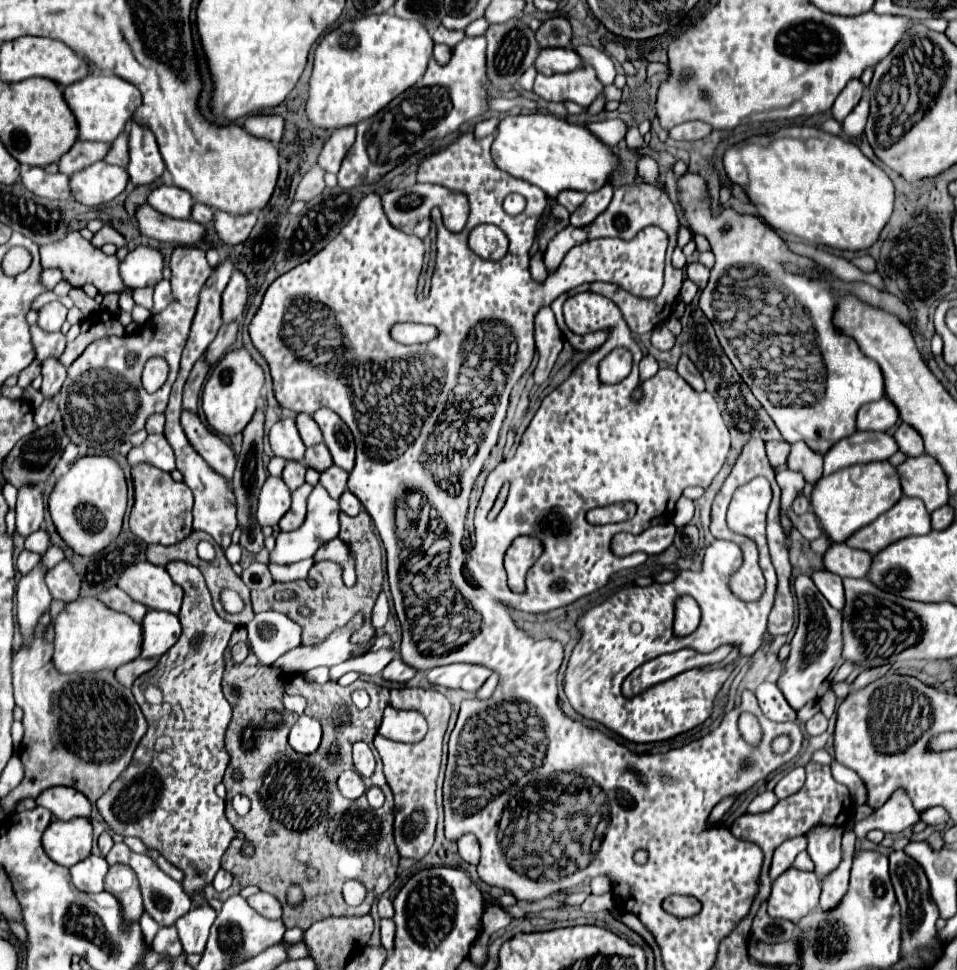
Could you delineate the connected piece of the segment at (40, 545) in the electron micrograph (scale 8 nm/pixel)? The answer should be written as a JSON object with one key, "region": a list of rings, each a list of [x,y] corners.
{"region":[[[44,528],[32,532],[28,538],[26,538],[26,544],[24,544],[26,550],[30,552],[38,552],[38,554],[44,554],[48,548],[50,548],[50,536]]]}

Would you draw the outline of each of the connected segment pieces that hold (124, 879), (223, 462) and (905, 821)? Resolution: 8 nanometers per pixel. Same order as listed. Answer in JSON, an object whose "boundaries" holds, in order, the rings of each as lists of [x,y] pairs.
{"boundaries":[[[[120,864],[110,866],[104,884],[106,890],[112,892],[122,902],[126,920],[138,920],[142,916],[144,906],[142,906],[140,888],[136,884],[136,874],[128,866],[120,866]]],[[[182,412],[182,428],[190,444],[208,462],[208,466],[230,482],[236,466],[234,450],[218,434],[208,430],[198,416],[192,416],[190,412]]],[[[896,792],[892,800],[888,800],[888,804],[878,808],[868,818],[860,822],[850,822],[850,828],[858,838],[864,838],[866,832],[874,828],[882,830],[884,834],[894,834],[894,832],[902,832],[914,826],[918,820],[920,820],[920,814],[914,810],[908,796],[904,792]]]]}

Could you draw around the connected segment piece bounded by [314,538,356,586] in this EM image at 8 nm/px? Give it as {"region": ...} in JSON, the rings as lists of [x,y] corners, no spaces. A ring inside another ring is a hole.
{"region":[[[340,538],[328,542],[326,546],[320,546],[318,552],[316,552],[316,556],[314,556],[314,560],[316,560],[316,562],[320,562],[320,560],[332,560],[332,562],[344,566],[346,584],[348,584],[348,586],[354,584],[354,578],[356,578],[356,576],[354,576],[354,572],[356,572],[356,570],[354,570],[354,558],[352,558],[352,554],[348,552],[348,546],[344,546],[344,542],[342,542]]]}

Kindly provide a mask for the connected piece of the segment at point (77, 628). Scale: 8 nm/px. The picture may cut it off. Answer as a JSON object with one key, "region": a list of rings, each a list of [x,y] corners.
{"region":[[[78,598],[68,602],[64,612],[56,616],[54,664],[64,674],[116,670],[118,666],[136,660],[142,650],[142,626],[130,616],[110,610],[96,598]]]}

